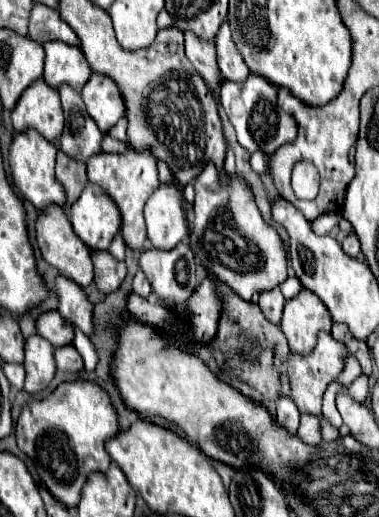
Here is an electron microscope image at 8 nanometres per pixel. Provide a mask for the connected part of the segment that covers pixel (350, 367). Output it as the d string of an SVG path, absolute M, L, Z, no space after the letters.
M347 358L343 364L345 364L345 366L343 366L343 372L339 374L337 382L341 382L341 384L349 386L357 376L361 376L361 368L359 368L359 364L357 364L357 362L351 362L349 358Z

